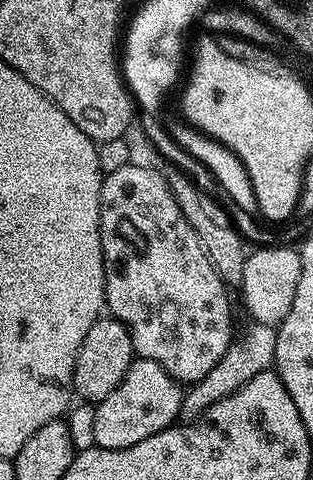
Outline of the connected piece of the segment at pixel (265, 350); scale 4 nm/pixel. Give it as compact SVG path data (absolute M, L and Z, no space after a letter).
M250 321L247 326L243 335L241 332L237 339L231 341L228 351L224 351L220 363L216 363L216 367L212 367L212 371L208 371L208 375L204 375L204 379L200 379L195 385L189 386L185 390L180 414L183 422L195 421L204 410L212 407L212 403L232 395L240 387L244 387L244 383L248 383L248 379L252 379L252 375L260 375L265 369L273 366L276 355L277 328L268 323L256 323L255 321Z

